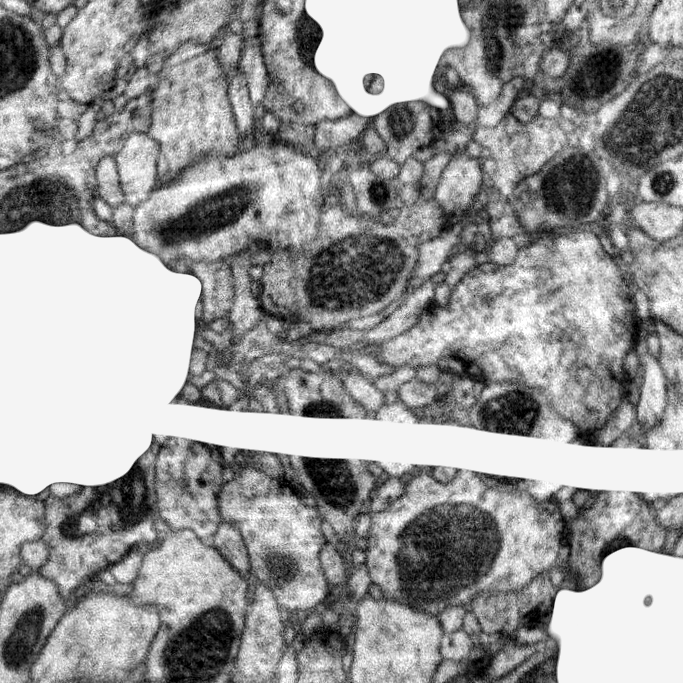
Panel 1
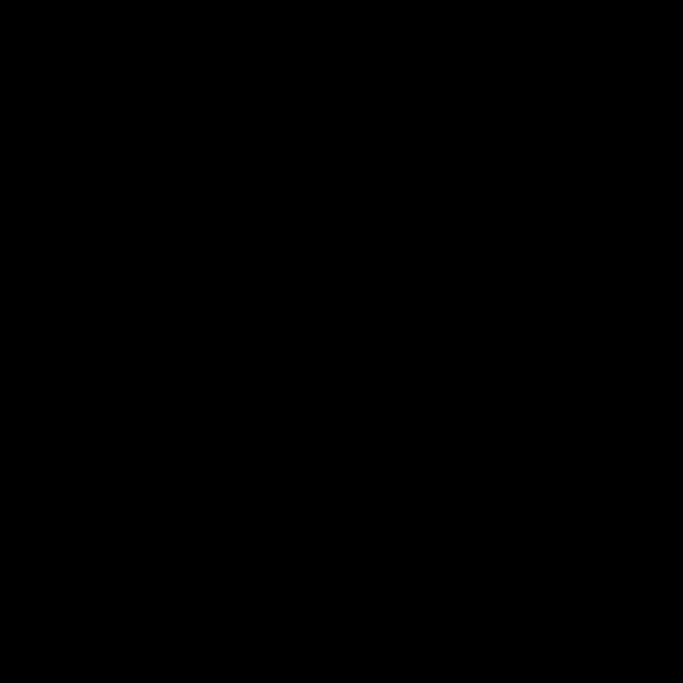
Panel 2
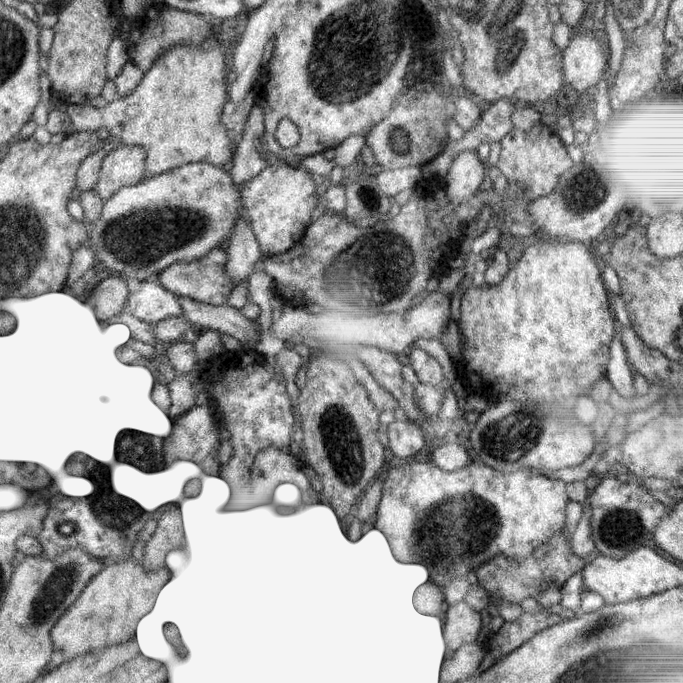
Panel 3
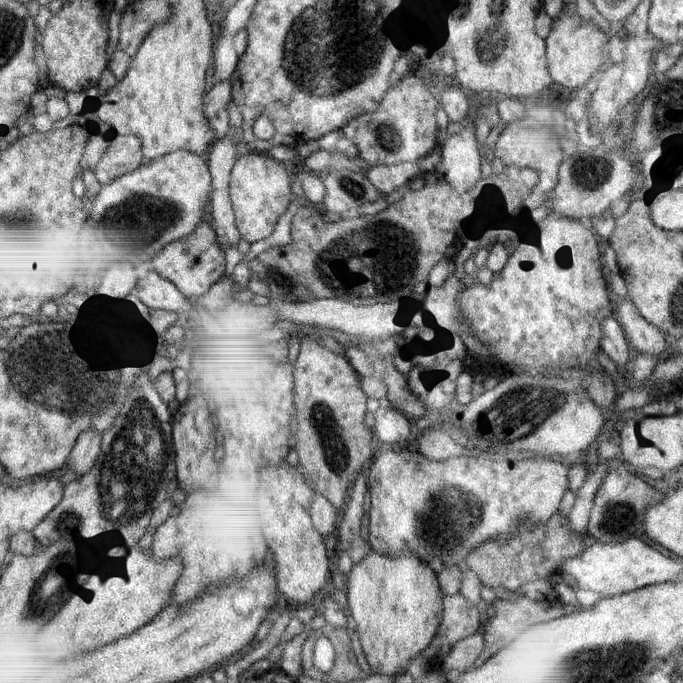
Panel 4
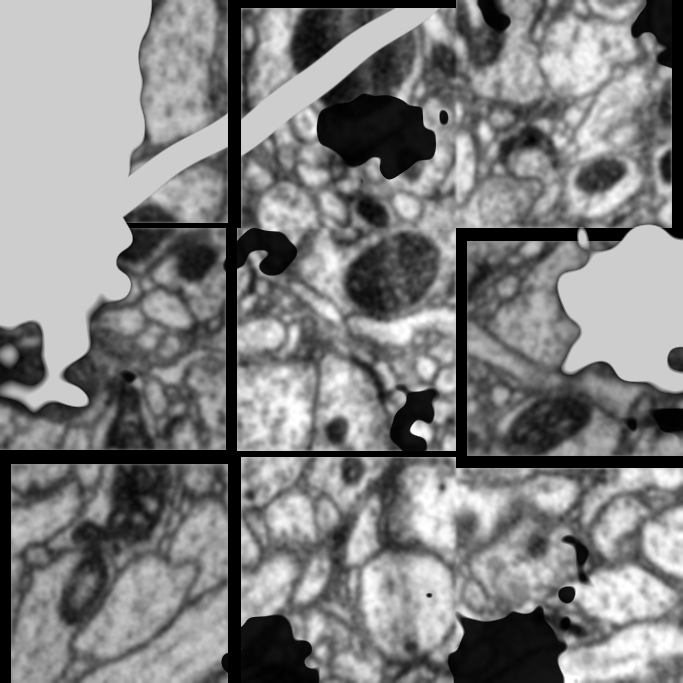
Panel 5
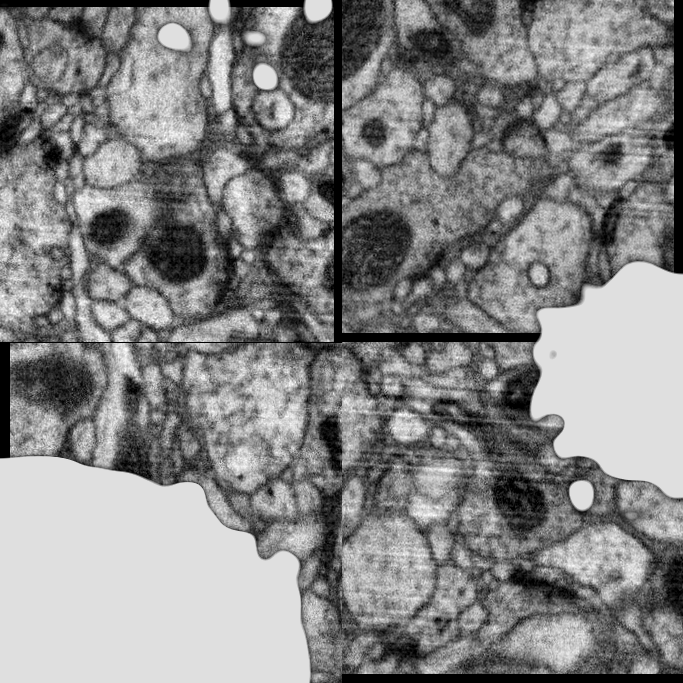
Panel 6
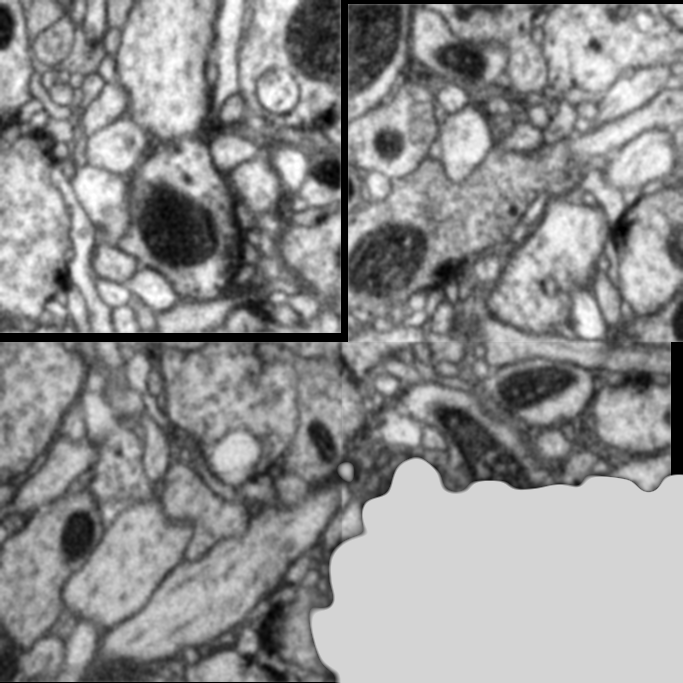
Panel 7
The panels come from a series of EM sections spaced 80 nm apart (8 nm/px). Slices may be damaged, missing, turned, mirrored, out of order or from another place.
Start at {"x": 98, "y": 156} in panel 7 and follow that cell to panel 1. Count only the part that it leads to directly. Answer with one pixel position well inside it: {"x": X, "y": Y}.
{"x": 138, "y": 162}

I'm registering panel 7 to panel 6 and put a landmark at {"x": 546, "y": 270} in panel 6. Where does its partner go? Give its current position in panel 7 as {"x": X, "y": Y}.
{"x": 562, "y": 283}

